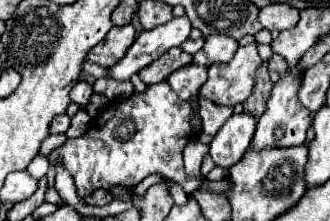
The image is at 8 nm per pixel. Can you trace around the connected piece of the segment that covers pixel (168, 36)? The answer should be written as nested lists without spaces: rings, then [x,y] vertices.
[[[187,17],[173,19],[157,29],[143,31],[135,43],[127,49],[125,57],[117,61],[117,65],[107,67],[107,79],[115,81],[129,81],[129,77],[143,67],[147,67],[151,61],[161,57],[167,49],[181,45],[191,31],[191,23]]]

